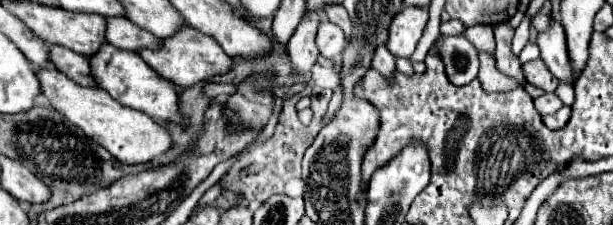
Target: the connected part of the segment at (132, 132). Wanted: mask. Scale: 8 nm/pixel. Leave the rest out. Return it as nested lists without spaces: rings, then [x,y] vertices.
[[[51,66],[35,68],[35,74],[37,74],[41,90],[49,98],[51,106],[57,112],[65,114],[65,118],[69,118],[69,122],[73,122],[77,128],[81,128],[89,138],[93,138],[103,148],[107,148],[119,162],[127,162],[127,164],[149,162],[149,160],[161,156],[165,150],[169,150],[171,138],[169,138],[165,126],[153,122],[143,112],[137,112],[129,106],[119,104],[105,90],[79,86]]]

